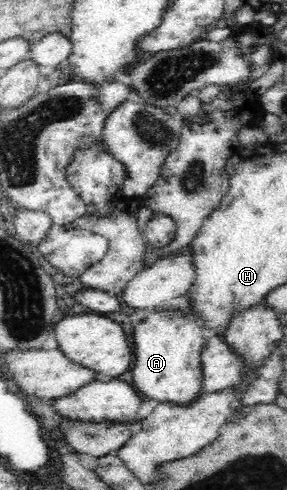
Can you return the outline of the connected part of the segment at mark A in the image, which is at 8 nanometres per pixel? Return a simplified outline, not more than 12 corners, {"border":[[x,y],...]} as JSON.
{"border":[[158,309],[135,325],[135,387],[189,408],[207,392],[205,335]]}

